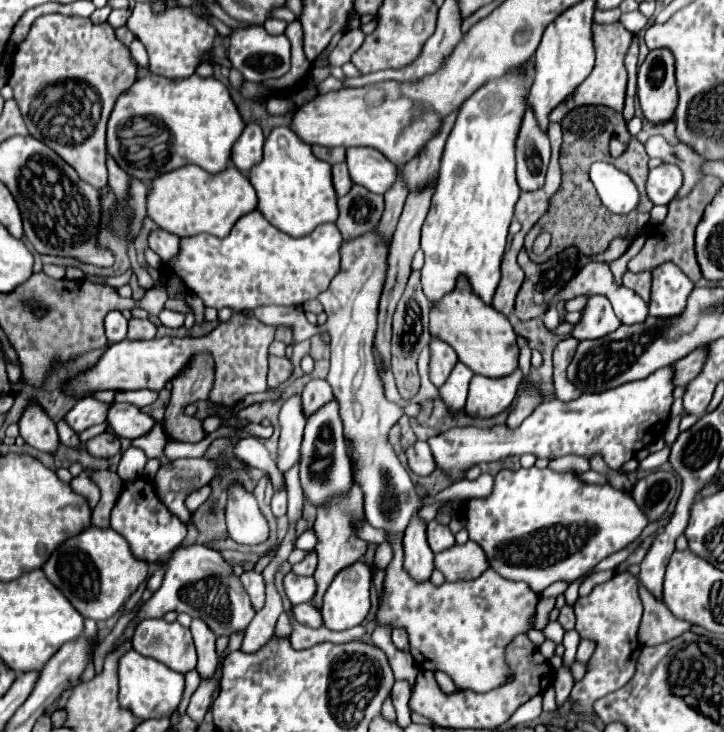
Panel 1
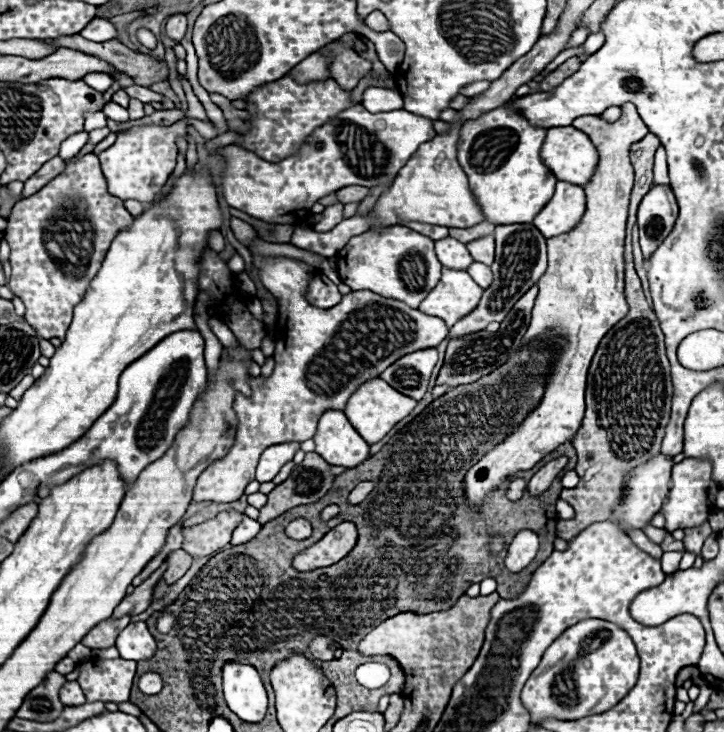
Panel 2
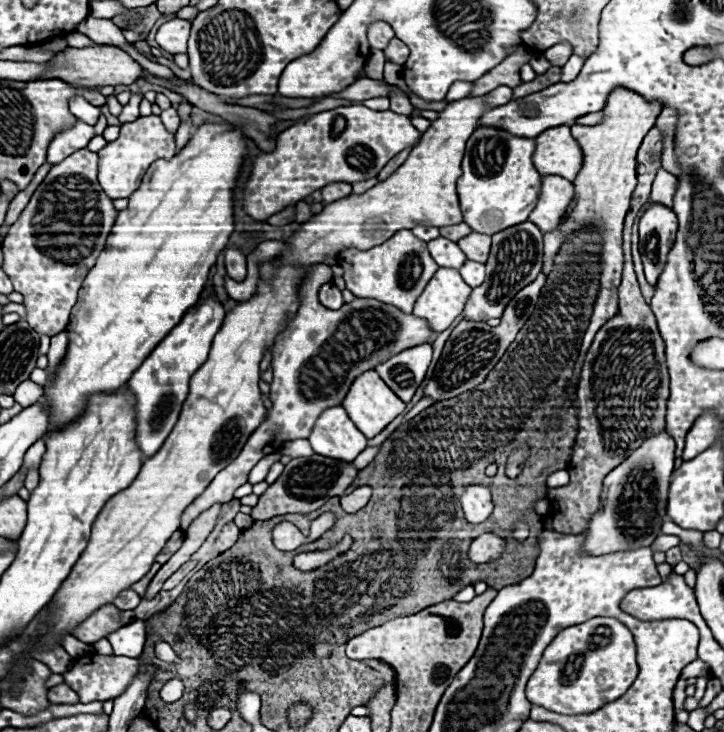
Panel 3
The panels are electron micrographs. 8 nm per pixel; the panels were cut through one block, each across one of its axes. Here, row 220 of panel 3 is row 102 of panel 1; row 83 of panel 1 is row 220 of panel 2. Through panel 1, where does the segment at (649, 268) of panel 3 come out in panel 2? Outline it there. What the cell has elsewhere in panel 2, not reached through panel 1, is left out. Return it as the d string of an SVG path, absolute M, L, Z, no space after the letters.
M652 186L638 206L638 226L640 226L640 246L644 258L670 234L678 218L678 202L670 186Z

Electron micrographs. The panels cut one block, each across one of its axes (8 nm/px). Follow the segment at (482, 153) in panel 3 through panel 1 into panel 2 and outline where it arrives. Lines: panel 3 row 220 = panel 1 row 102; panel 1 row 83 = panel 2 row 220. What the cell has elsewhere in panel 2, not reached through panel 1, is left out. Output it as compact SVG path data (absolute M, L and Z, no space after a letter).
M514 100L468 120L460 128L458 162L478 198L486 220L498 224L528 224L550 202L556 176L542 164L540 150L548 128L532 126L514 106Z

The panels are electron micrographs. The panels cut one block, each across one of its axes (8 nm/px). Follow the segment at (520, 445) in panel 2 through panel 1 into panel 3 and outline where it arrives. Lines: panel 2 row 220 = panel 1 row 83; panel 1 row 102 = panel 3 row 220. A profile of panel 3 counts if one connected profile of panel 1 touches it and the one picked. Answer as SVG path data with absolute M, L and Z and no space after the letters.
M620 88L610 92L610 98L604 106L604 120L596 126L572 126L574 138L578 138L578 144L582 146L582 170L572 180L574 184L574 196L564 220L560 226L552 232L544 234L544 272L548 274L554 262L554 256L564 242L566 234L580 230L584 226L596 226L602 232L604 248L602 248L602 274L600 274L600 294L594 304L592 320L588 324L588 330L584 334L582 342L582 354L574 368L574 378L570 380L570 386L578 386L578 376L582 368L582 360L586 350L592 344L594 334L604 326L612 316L618 314L618 286L622 276L622 224L624 216L630 208L630 196L636 188L636 152L642 144L648 130L654 126L658 114L662 110L662 102L646 102L640 94L634 94L632 90Z

